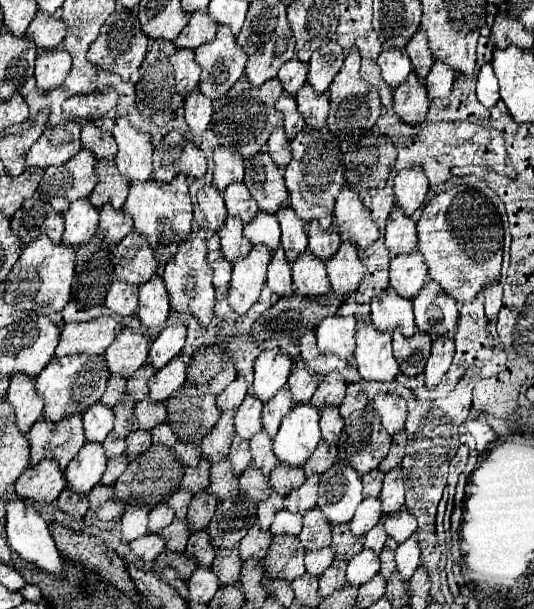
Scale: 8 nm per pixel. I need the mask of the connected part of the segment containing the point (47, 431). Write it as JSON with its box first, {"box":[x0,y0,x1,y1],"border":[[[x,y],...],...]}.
{"box":[28,413,84,469],"border":[[[72,413],[58,423],[48,421],[42,415],[28,433],[30,439],[30,461],[38,463],[44,457],[54,457],[60,463],[60,469],[74,459],[74,455],[84,445],[84,427],[82,427],[82,413]]]}

